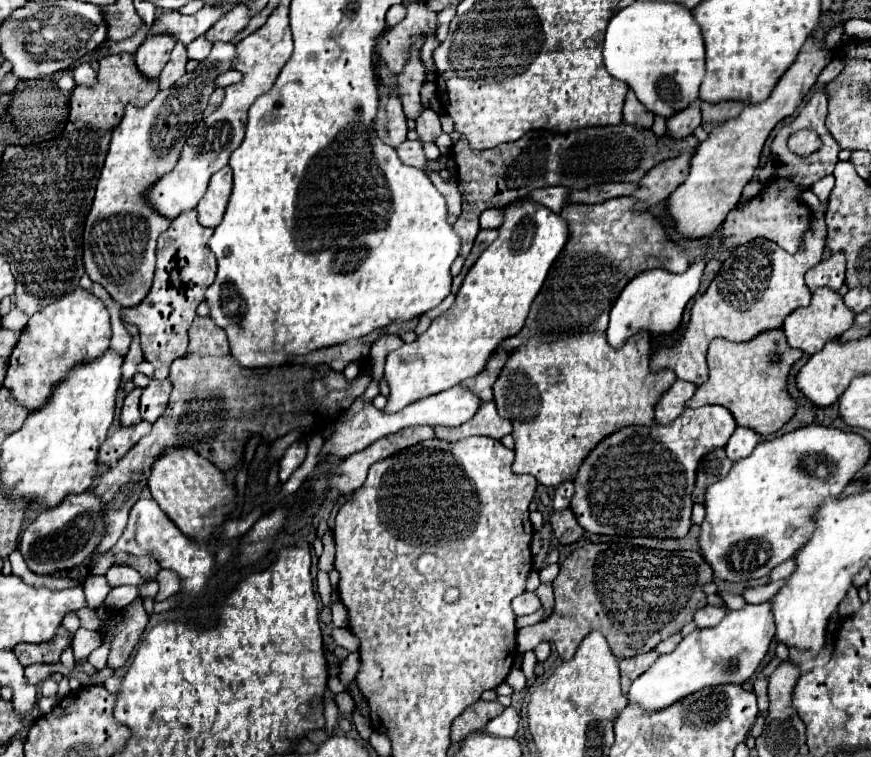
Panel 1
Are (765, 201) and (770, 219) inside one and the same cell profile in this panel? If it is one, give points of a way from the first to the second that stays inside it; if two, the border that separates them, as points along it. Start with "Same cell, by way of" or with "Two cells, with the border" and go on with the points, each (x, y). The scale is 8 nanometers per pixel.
Same cell, by way of (769, 210)

